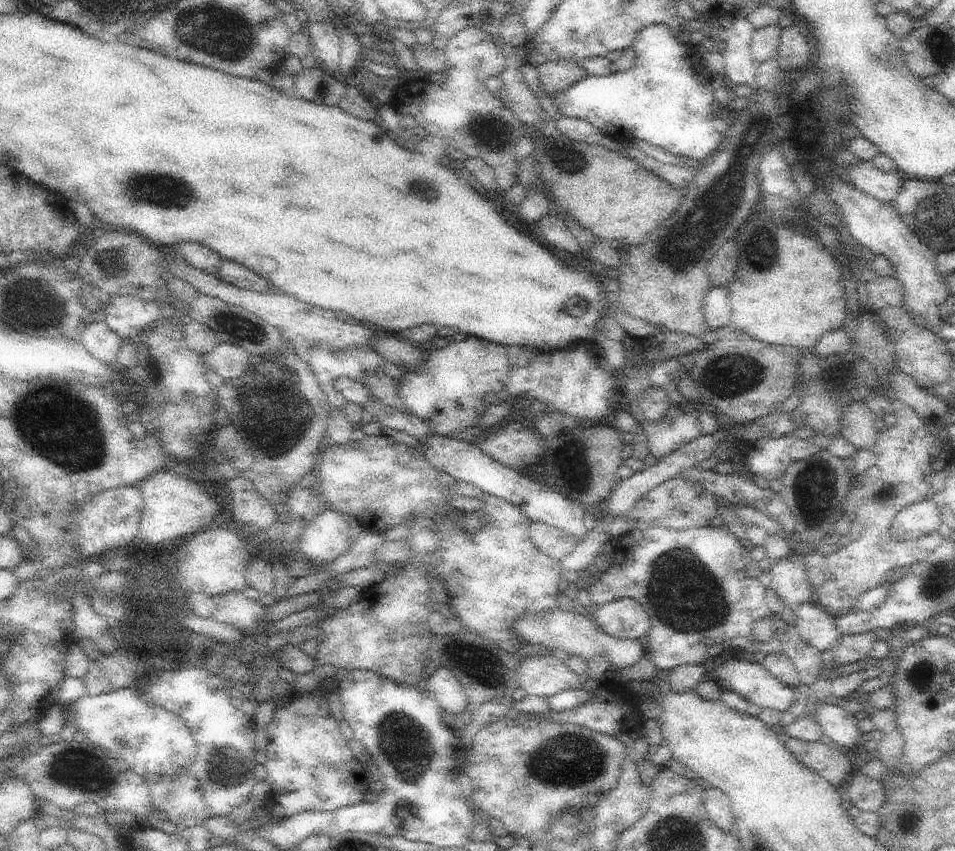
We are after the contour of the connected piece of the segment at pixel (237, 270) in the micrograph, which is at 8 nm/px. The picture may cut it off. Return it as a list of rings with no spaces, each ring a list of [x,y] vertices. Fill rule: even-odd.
[[[223,258],[218,277],[224,282],[233,284],[238,288],[247,291],[265,293],[266,291],[273,289],[272,284],[270,284],[263,276],[260,276],[253,270],[250,270],[237,262],[228,260],[227,258]]]

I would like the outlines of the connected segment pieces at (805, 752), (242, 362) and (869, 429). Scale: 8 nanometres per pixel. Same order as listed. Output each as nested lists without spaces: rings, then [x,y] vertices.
[[[783,736],[784,746],[802,763],[816,774],[825,778],[832,786],[841,788],[844,780],[849,781],[852,766],[848,757],[830,744],[821,741],[806,742],[796,737]]]
[[[218,343],[208,354],[208,363],[225,381],[242,378],[249,367],[249,352],[234,343]]]
[[[862,401],[850,403],[841,420],[841,434],[857,450],[873,450],[876,446],[881,423],[868,405]]]

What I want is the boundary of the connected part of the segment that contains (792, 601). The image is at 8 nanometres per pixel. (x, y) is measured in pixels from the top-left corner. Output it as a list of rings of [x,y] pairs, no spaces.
[[[801,555],[777,560],[770,570],[771,584],[782,600],[783,607],[795,611],[802,603],[815,600],[813,586],[807,573],[807,565]]]

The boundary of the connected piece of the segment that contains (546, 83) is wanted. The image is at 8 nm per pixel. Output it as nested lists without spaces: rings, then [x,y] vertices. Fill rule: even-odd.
[[[576,59],[547,60],[537,66],[537,70],[539,82],[548,92],[546,96],[550,98],[590,75]]]

